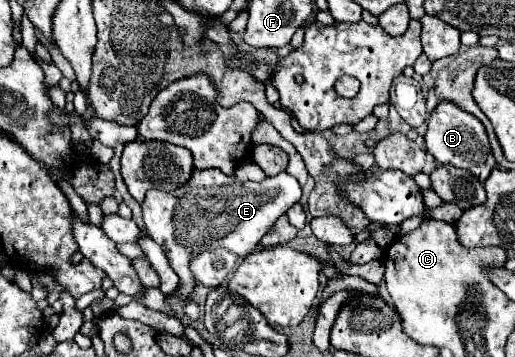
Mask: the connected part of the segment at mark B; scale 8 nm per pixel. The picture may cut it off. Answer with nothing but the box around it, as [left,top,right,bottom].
[425,102,497,182]

